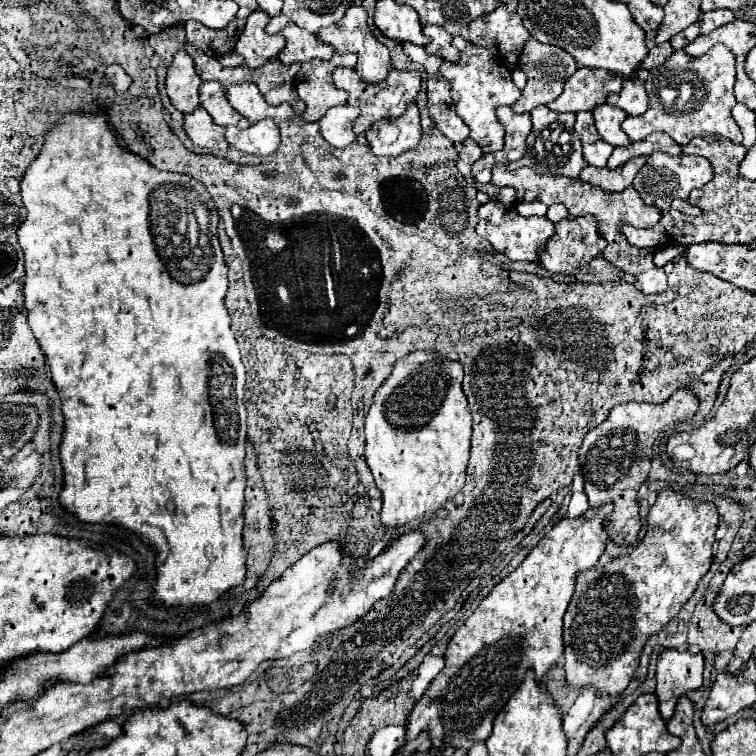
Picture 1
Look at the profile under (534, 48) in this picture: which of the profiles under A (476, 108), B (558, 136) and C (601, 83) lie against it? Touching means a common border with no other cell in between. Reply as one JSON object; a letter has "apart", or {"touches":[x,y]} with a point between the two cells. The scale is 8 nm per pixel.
{"A":{"touches":[518,99]},"B":{"touches":[537,105]},"C":{"touches":[563,86]}}

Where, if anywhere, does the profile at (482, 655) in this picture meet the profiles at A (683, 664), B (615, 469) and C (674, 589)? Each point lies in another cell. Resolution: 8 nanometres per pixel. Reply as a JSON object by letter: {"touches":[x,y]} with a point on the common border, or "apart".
{"A":"apart","B":{"touches":[604,503]},"C":{"touches":[567,607]}}

